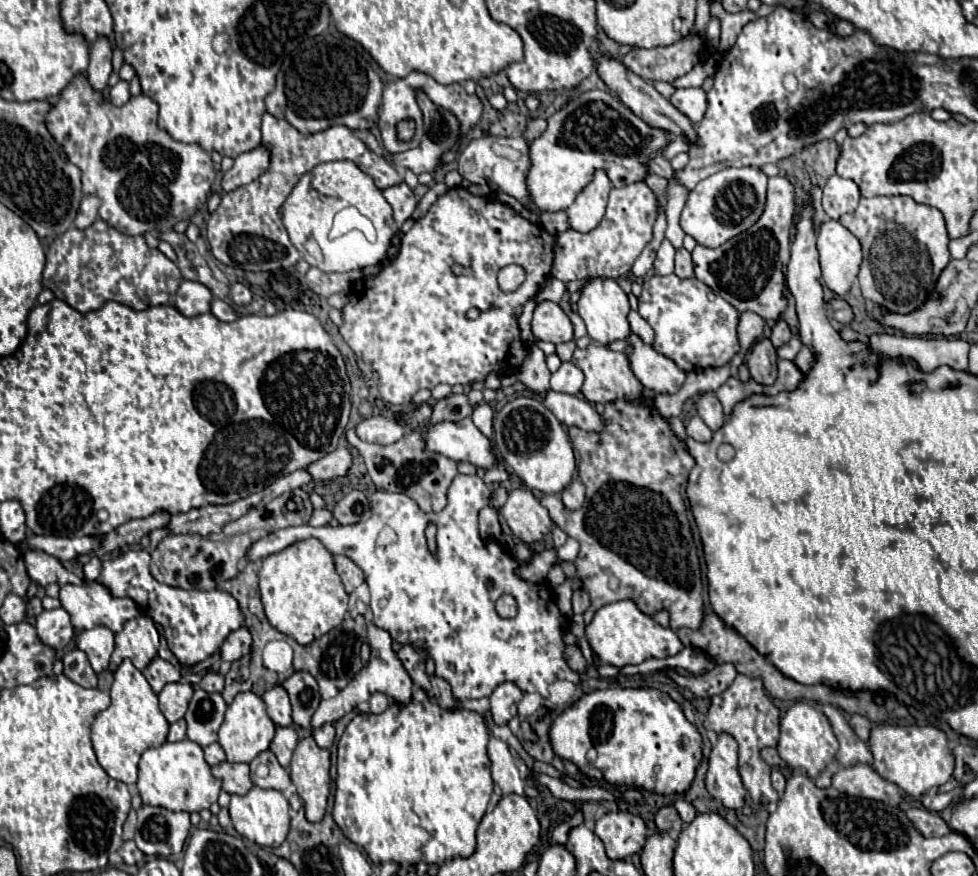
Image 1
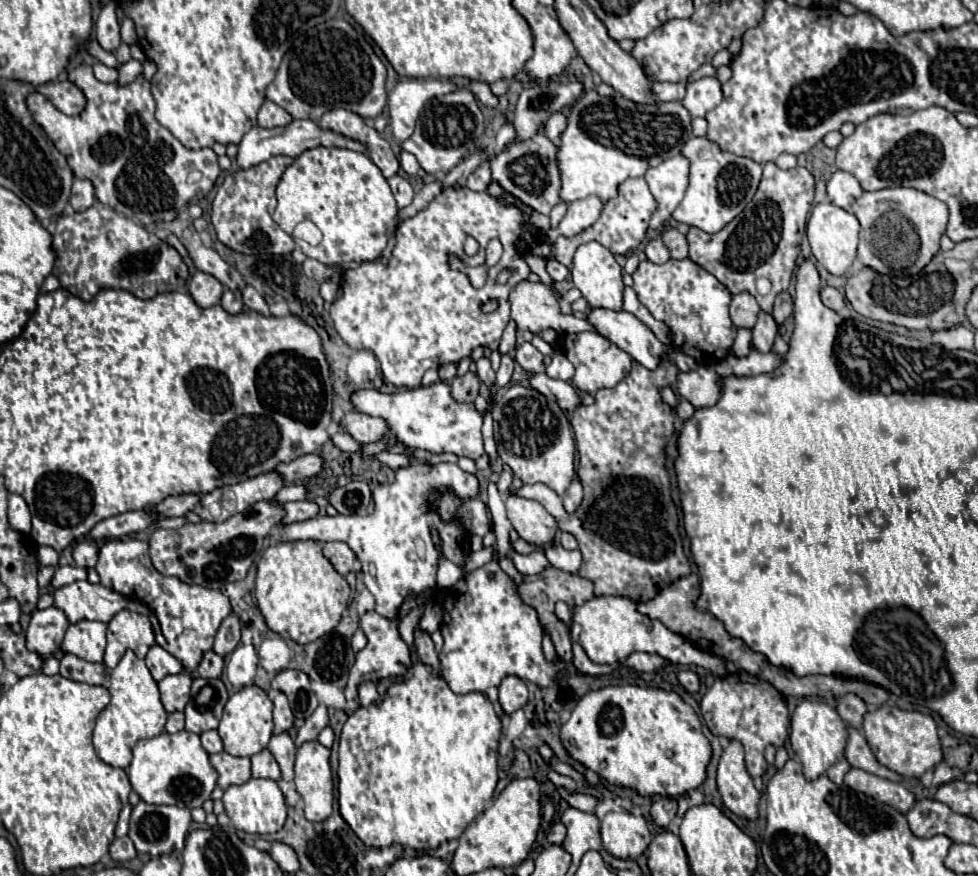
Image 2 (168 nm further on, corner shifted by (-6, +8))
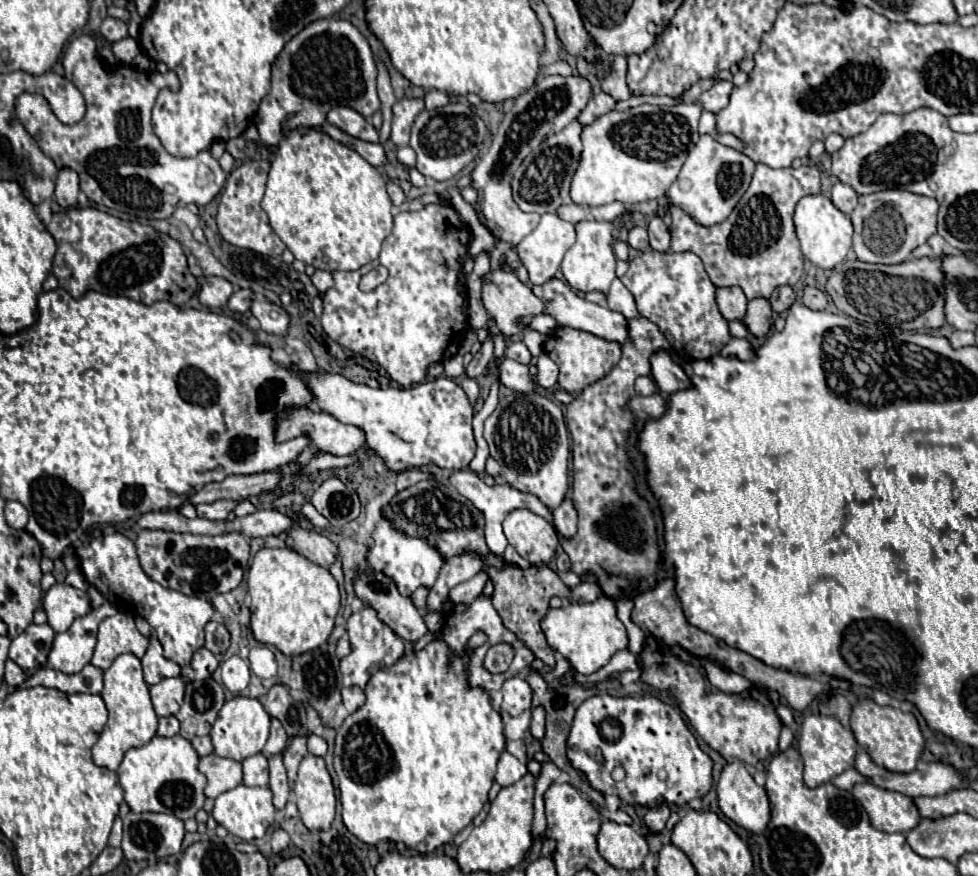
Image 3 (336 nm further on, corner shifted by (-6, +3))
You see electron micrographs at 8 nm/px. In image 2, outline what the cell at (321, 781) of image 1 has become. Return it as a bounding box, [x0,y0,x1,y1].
[295,742,333,822]

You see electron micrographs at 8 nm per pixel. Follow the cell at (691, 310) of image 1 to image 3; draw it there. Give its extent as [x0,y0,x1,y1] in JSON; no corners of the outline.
[621,251,731,361]

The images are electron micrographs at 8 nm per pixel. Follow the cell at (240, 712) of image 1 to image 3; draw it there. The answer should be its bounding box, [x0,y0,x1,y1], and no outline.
[211,695,271,761]

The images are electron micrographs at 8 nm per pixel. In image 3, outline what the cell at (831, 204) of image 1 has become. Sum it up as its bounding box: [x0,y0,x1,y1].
[831,181,859,215]

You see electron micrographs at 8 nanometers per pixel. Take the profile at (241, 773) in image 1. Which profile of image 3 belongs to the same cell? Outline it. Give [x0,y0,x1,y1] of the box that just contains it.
[199,755,243,797]

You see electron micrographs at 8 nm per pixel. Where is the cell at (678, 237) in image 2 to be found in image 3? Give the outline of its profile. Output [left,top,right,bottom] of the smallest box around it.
[649,217,671,251]

